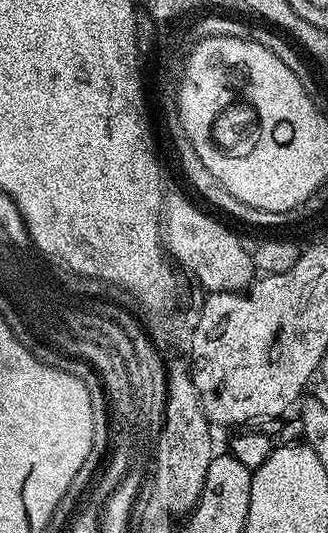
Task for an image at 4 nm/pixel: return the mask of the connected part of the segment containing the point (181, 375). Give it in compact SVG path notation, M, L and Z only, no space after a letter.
M177 364L173 369L172 367L168 369L165 420L167 434L155 446L155 452L157 452L157 500L171 515L184 517L192 512L194 506L197 505L197 499L200 498L203 486L207 482L207 466L211 466L215 455L215 449L213 449L214 429L199 402L199 390L195 390L193 373L186 365L184 368L183 365Z

